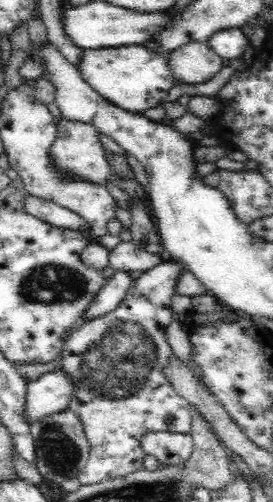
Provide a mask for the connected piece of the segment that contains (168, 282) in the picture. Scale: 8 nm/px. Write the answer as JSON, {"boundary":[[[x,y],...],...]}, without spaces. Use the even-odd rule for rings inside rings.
{"boundary":[[[170,258],[154,265],[154,268],[133,279],[128,292],[122,296],[120,304],[112,312],[73,329],[68,342],[61,348],[62,366],[58,366],[58,370],[65,372],[75,384],[75,392],[68,407],[79,416],[90,443],[88,462],[77,474],[81,485],[102,483],[142,468],[145,452],[141,447],[141,438],[146,433],[170,431],[191,434],[192,405],[178,395],[170,385],[170,380],[162,375],[162,368],[166,367],[173,354],[164,341],[164,330],[173,320],[171,298],[177,293],[178,279],[186,271],[185,264]]]}

